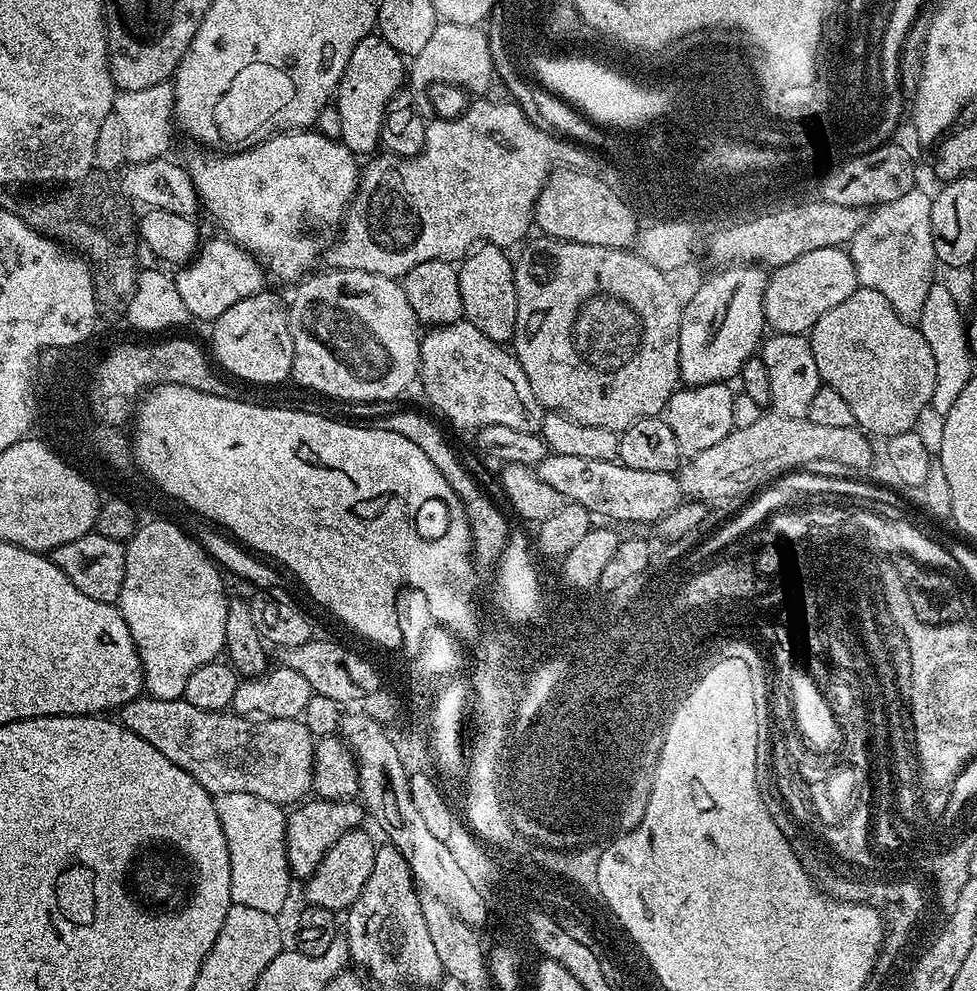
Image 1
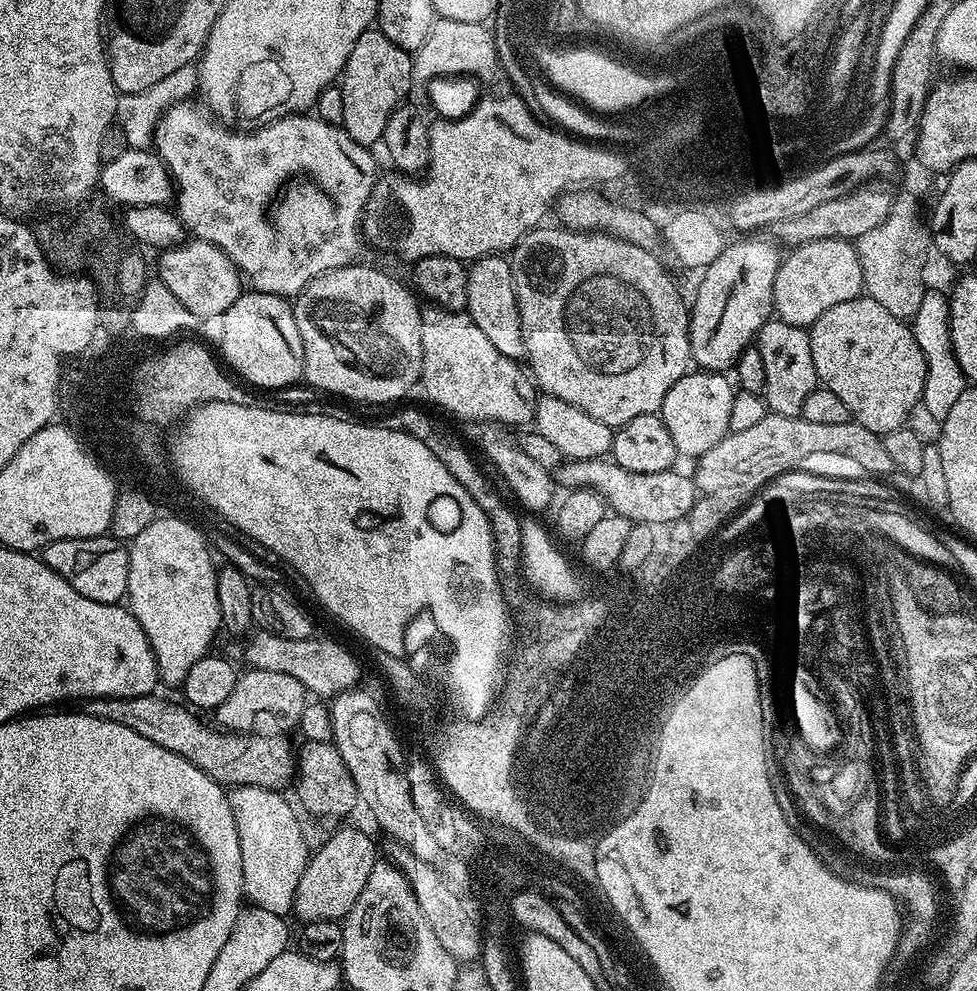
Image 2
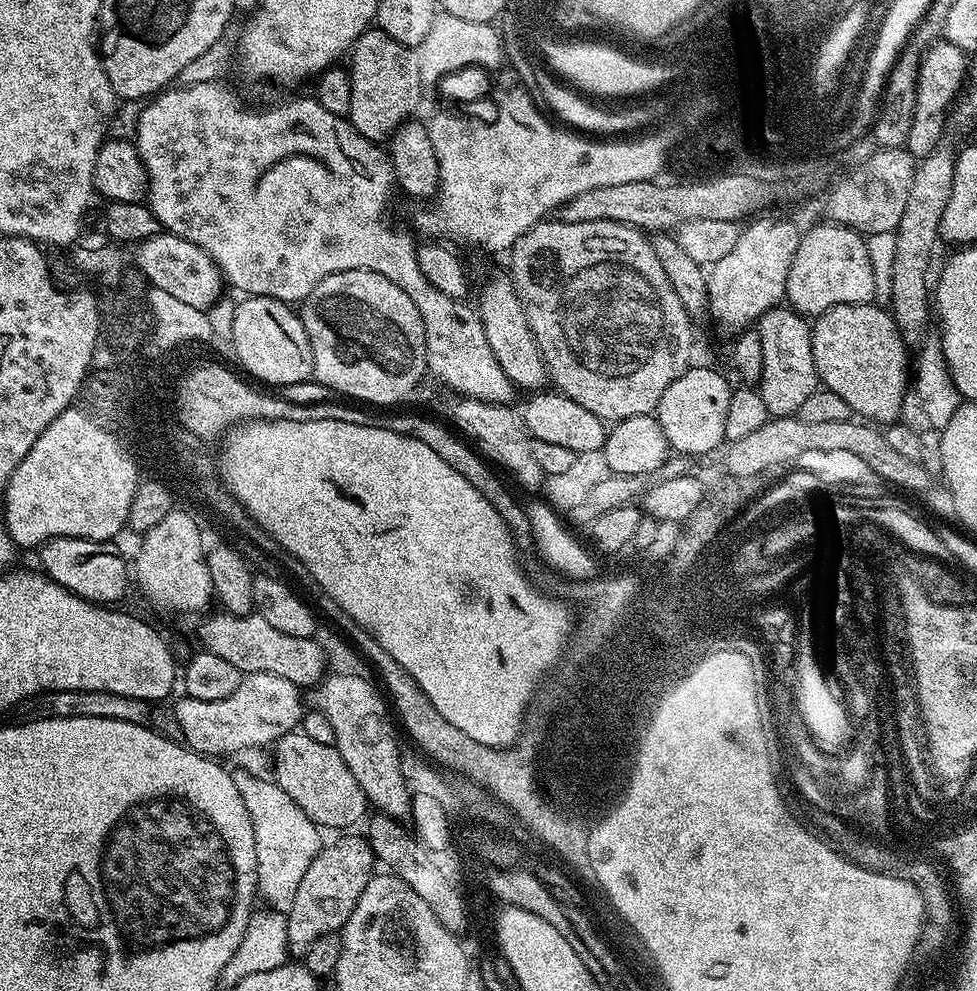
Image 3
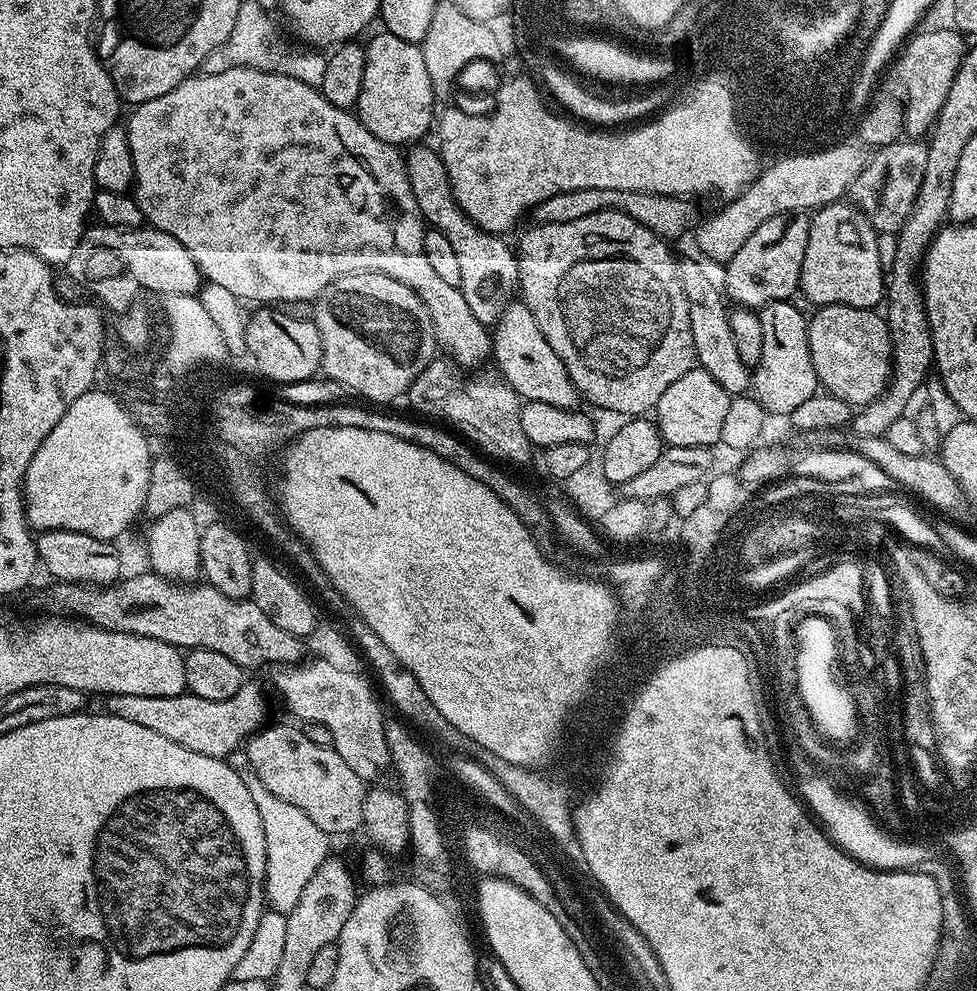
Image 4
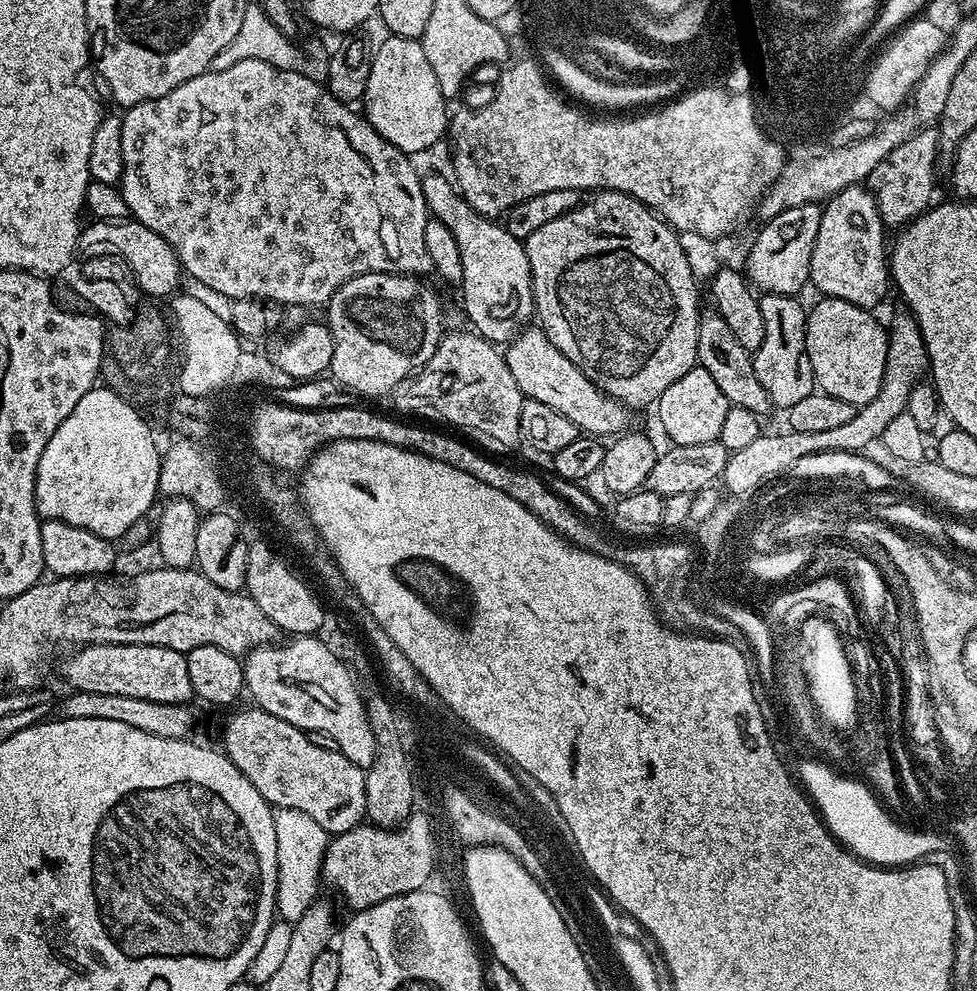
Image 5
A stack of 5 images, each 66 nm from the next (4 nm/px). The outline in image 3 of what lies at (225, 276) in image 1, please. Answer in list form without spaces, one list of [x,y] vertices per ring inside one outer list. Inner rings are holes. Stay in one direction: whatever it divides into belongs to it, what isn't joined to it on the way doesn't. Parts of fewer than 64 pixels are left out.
[[[161,231],[157,235],[139,241],[136,245],[140,252],[141,268],[148,272],[152,280],[155,280],[155,284],[172,292],[172,296],[186,302],[186,306],[208,310],[221,299],[220,287],[225,287],[226,281],[220,275],[220,267],[204,250],[194,246],[194,242]]]

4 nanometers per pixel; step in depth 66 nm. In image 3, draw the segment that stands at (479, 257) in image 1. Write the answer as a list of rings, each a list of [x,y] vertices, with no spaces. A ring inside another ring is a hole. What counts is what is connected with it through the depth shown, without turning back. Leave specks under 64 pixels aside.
[[[511,275],[492,276],[485,282],[484,289],[480,292],[478,311],[482,330],[486,330],[486,342],[490,342],[490,350],[494,350],[498,366],[502,366],[512,384],[520,390],[543,389],[550,380],[548,368],[538,350],[538,342],[532,337],[532,331],[526,322],[526,314],[518,302],[518,294],[516,287],[512,285]]]

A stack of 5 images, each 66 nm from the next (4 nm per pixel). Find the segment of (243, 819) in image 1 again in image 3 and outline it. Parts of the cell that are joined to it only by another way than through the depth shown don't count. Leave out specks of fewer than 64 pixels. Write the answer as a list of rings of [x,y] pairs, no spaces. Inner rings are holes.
[[[252,772],[235,773],[238,794],[242,796],[242,802],[246,804],[246,810],[250,814],[250,822],[254,826],[254,838],[256,839],[256,886],[261,901],[265,900],[267,907],[273,912],[285,914],[294,906],[294,894],[298,890],[298,882],[302,882],[310,862],[320,853],[322,847],[321,829],[306,814],[302,814],[302,806],[286,794],[275,782],[275,779],[263,780]]]

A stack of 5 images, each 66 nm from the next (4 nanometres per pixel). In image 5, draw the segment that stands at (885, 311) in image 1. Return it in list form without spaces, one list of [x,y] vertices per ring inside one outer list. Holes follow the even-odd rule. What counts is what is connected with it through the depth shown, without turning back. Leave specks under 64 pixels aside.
[[[833,296],[817,301],[813,308],[807,309],[806,322],[806,354],[814,370],[816,388],[854,406],[870,402],[870,398],[882,390],[882,374],[886,370],[888,334],[885,325],[880,325],[869,309],[854,306],[854,302]]]

